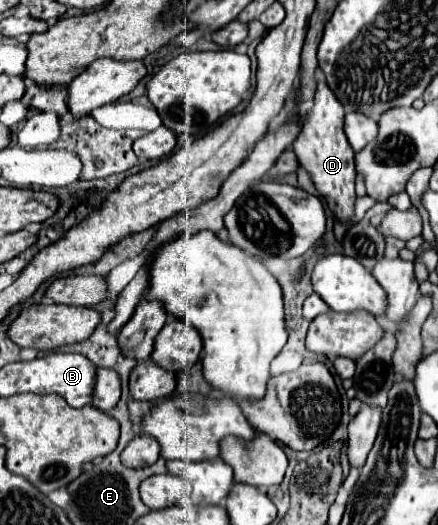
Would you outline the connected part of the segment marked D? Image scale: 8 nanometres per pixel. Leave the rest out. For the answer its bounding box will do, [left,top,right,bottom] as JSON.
[293,83,355,221]

